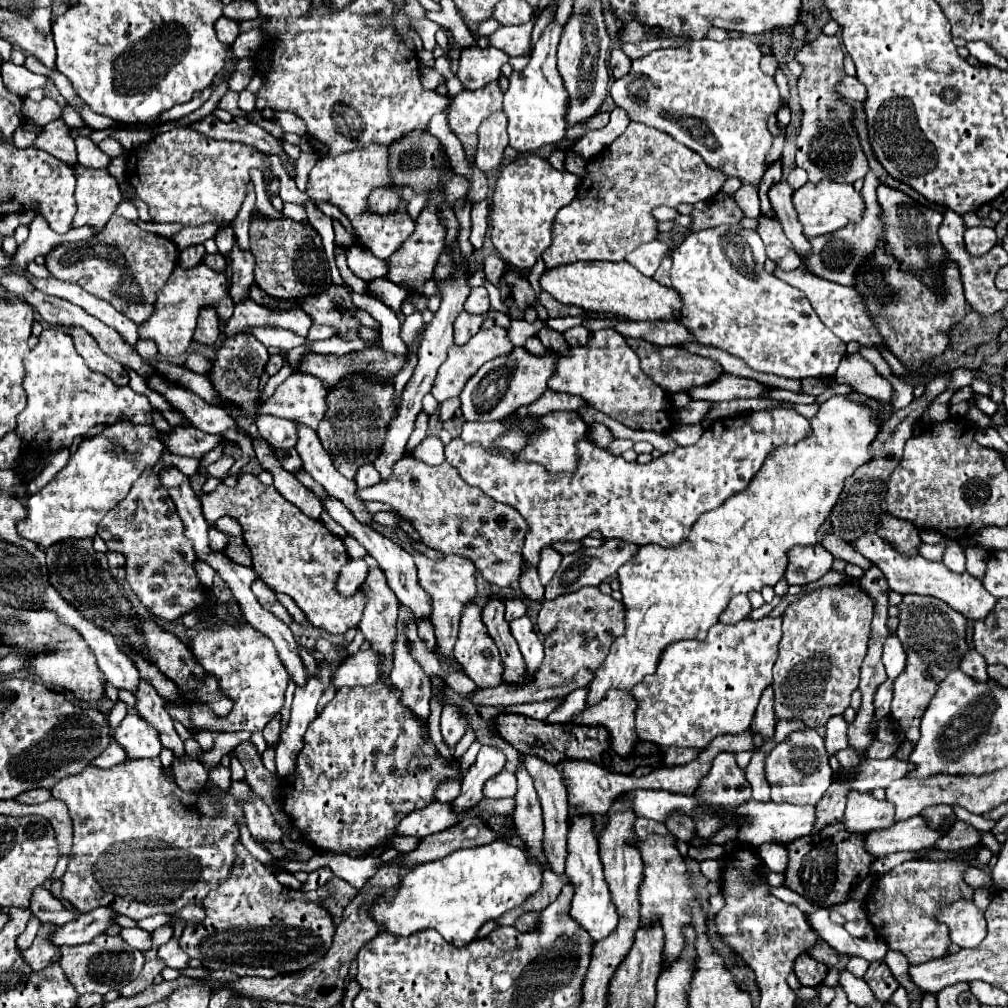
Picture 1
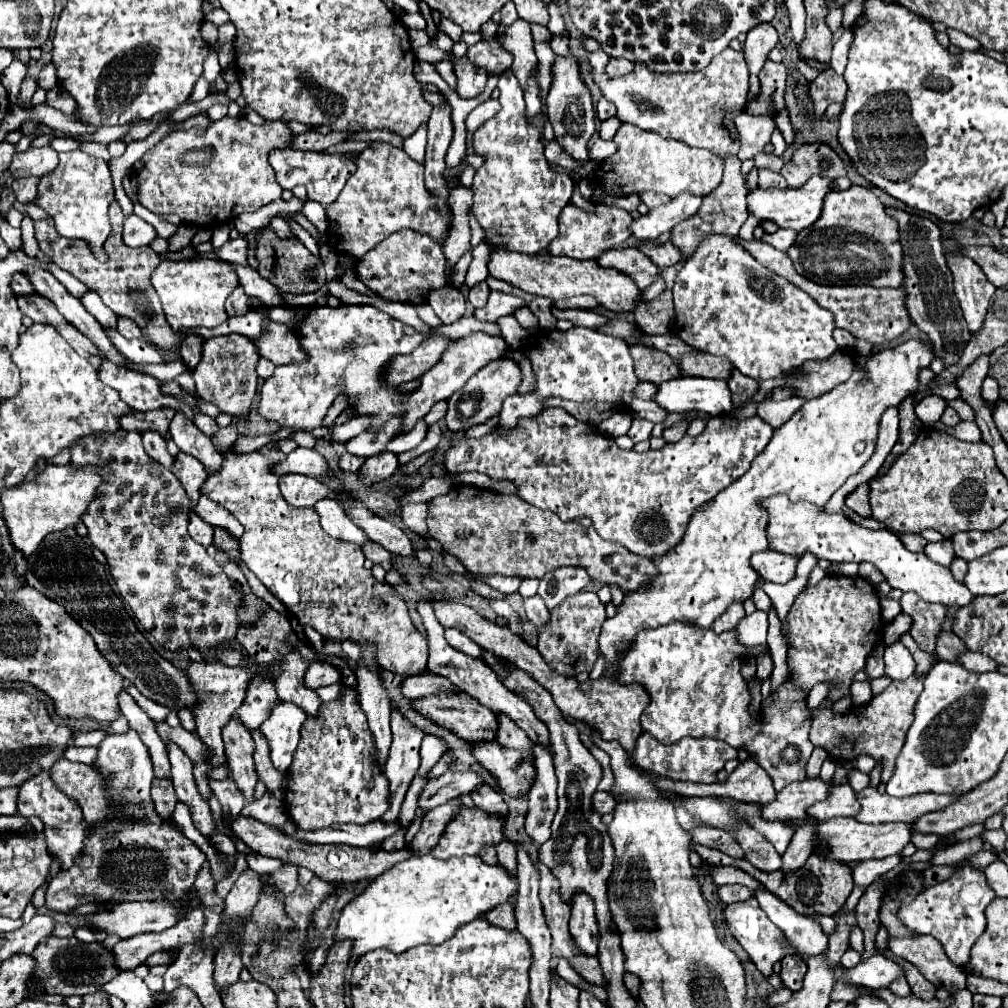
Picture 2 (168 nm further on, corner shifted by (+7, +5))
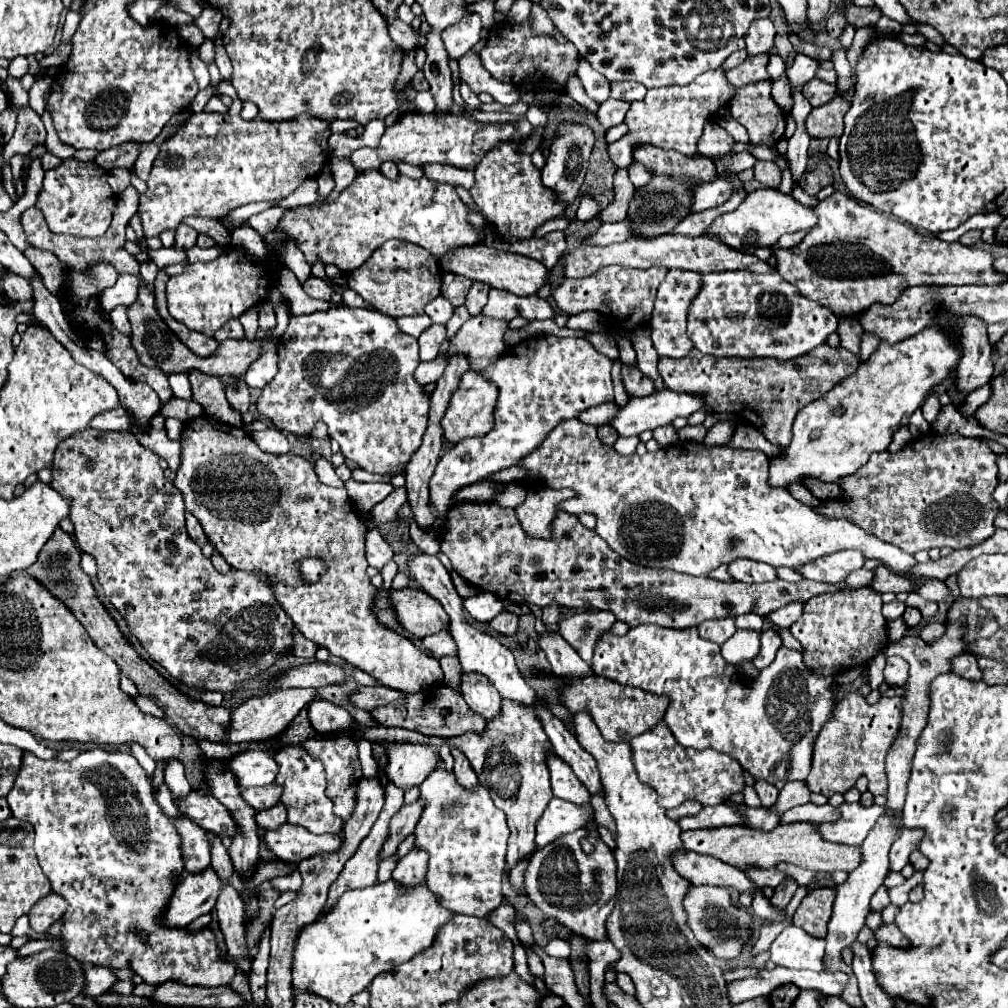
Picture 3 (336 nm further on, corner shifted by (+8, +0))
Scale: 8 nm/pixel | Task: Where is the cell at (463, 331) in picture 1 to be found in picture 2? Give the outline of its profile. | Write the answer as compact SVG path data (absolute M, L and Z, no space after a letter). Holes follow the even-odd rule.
M452 286L432 290L428 294L428 304L432 306L432 310L438 314L438 318L444 324L452 324L458 318L462 318L464 308L466 308L466 300L464 300L462 292Z

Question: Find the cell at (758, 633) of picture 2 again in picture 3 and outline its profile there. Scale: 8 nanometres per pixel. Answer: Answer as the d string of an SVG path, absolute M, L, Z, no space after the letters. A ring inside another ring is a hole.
M737 629L733 633L733 637L729 637L721 645L723 659L731 665L741 665L745 661L751 661L759 651L759 643L761 643L759 639L761 639L761 631Z

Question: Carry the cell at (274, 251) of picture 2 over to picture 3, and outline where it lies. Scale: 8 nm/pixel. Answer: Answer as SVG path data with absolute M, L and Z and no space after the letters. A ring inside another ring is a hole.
M311 275L305 283L303 283L303 289L305 289L305 293L309 295L309 297L313 297L313 299L325 299L325 301L329 301L331 299L331 287L323 281L323 279L319 279L319 277L315 277L315 275Z

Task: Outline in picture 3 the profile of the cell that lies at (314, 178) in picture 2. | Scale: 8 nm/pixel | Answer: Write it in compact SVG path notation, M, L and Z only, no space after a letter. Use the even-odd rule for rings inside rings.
M407 113L403 115L401 121L397 121L393 127L385 131L381 137L381 145L377 149L357 149L351 153L351 163L357 171L365 169L379 169L383 161L407 161L411 165L423 165L423 163L441 163L441 165L453 165L459 169L473 169L479 161L481 155L485 155L487 149L491 149L491 143L497 141L509 141L511 139L511 127L505 125L477 125L473 121L467 121L463 117L449 115L449 119L433 119L433 115L417 115L417 113Z

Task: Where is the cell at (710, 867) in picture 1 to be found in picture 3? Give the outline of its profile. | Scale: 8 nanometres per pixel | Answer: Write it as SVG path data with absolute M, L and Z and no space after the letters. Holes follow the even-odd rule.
M785 823L777 825L773 831L749 829L749 827L717 827L717 829L697 829L681 833L683 847L699 855L711 855L733 867L775 867L779 861L793 863L809 871L853 871L861 863L861 847L833 843L823 839L817 831L817 823Z

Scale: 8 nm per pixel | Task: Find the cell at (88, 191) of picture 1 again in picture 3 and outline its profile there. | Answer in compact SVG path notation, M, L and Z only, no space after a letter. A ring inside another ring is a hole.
M63 159L59 167L55 169L49 169L45 173L45 179L43 179L43 189L39 191L37 195L37 203L35 207L43 213L49 229L53 233L65 233L65 235L75 235L75 237L101 237L105 235L109 223L111 223L111 213L113 213L113 207L115 207L115 201L117 201L117 195L111 191L111 187L107 185L107 171L101 169L95 161L77 161L77 159Z

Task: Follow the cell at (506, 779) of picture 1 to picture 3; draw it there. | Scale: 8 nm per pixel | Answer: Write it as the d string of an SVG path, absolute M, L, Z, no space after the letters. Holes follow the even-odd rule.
M417 799L415 803L411 805L405 805L399 809L399 813L391 819L391 825L389 825L389 839L385 841L383 845L383 853L381 853L381 859L387 857L387 855L393 855L397 851L397 845L409 835L413 833L417 821L421 819L421 811L425 807L425 801Z

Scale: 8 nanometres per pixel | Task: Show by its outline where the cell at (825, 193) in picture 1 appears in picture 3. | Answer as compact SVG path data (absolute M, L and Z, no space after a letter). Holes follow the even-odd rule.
M761 187L751 191L735 211L717 217L713 225L707 229L707 233L737 251L753 253L757 247L773 247L783 233L811 231L815 223L817 223L815 207L801 205L791 195L785 195L779 189Z

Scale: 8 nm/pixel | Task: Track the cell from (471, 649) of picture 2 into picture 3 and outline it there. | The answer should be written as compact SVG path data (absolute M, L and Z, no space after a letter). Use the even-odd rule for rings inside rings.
M439 631L435 635L423 637L423 647L427 647L431 651L431 655L437 659L445 657L445 655L457 655L457 645L449 631Z

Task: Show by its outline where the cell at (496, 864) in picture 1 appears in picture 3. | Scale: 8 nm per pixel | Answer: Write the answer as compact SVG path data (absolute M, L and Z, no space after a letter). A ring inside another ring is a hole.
M389 879L361 891L349 891L335 907L299 933L293 987L323 995L343 1007L355 993L369 987L373 975L389 971L389 967L401 965L431 947L439 929L453 915L453 911L441 905L425 881L403 887L395 879Z

